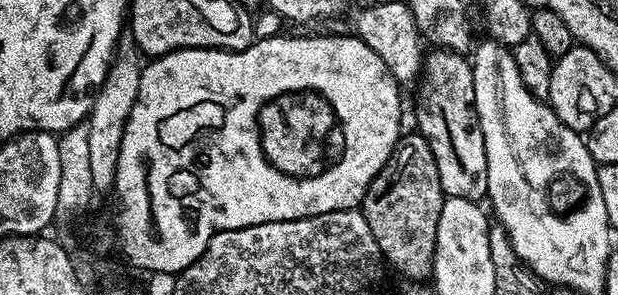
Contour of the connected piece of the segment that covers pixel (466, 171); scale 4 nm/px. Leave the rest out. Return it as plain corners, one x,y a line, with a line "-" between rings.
432,49
423,60
420,103
424,111
416,115
419,134
430,145
438,161
438,177
445,196
480,201
487,196
486,145
475,111
474,81
469,60
447,49

